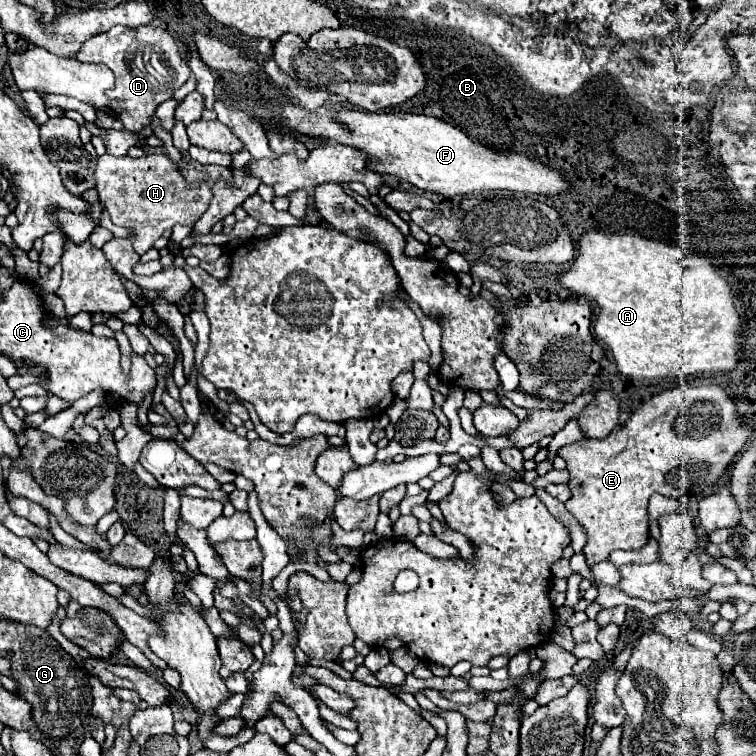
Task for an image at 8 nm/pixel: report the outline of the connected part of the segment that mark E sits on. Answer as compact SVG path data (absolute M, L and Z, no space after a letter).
M702 385L702 387L674 387L674 389L668 389L668 393L664 395L658 395L650 401L646 401L644 405L640 405L638 409L632 411L630 419L622 425L622 427L616 427L608 437L604 439L580 439L576 443L570 443L570 445L564 445L558 455L568 463L568 471L570 471L570 491L572 491L572 497L570 501L566 501L566 509L574 515L574 519L586 529L586 535L588 535L588 541L584 545L584 555L586 555L586 563L588 565L594 565L594 563L600 563L600 561L606 561L608 555L616 549L642 549L646 543L648 543L648 499L652 493L660 493L664 497L682 497L682 495L700 495L704 493L706 489L712 489L722 473L726 471L726 467L734 461L734 457L740 453L740 449L746 445L746 441L752 437L754 429L744 423L740 419L740 413L736 411L736 405L734 401L726 395L726 391L720 387L720 385Z

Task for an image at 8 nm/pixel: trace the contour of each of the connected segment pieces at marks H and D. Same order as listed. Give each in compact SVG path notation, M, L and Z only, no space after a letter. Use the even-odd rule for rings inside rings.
M104 153L98 157L94 181L100 205L108 211L112 223L136 233L134 249L140 255L146 253L166 229L172 229L174 225L194 225L204 209L208 209L208 201L212 197L210 183L196 183L190 187L168 157L150 153L140 159Z
M142 25L138 29L130 27L112 27L106 33L94 35L88 39L80 53L76 53L78 61L84 63L104 63L108 65L115 75L115 88L108 90L106 95L111 100L118 100L118 105L112 107L112 111L122 119L124 129L128 131L140 131L148 125L150 117L154 115L156 107L170 99L172 93L184 85L184 81L190 77L190 67L182 57L178 55L176 41L160 27ZM148 45L148 65L144 59L144 49ZM128 111L128 113L120 113Z

